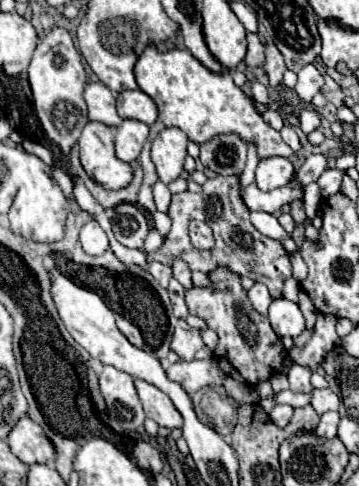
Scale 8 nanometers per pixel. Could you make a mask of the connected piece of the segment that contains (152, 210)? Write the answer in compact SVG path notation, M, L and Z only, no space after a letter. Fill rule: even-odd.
M154 45L146 47L144 53L136 61L136 81L138 81L138 87L146 95L150 95L160 109L158 119L150 127L150 135L144 143L142 153L140 153L140 165L144 169L144 183L142 183L140 193L138 193L138 205L144 207L154 217L154 227L160 235L168 235L170 217L166 213L160 213L154 205L154 199L152 199L152 185L158 181L158 175L156 175L156 167L152 165L152 159L150 159L150 145L162 129L176 125L194 143L206 143L216 135L234 133L234 135L242 137L248 145L250 143L256 145L260 159L274 157L274 155L290 157L294 153L282 141L280 133L264 123L262 115L254 109L254 101L240 87L234 85L228 69L222 73L214 73L214 71L206 69L194 55L190 55L190 51L174 49L168 53L160 53Z

